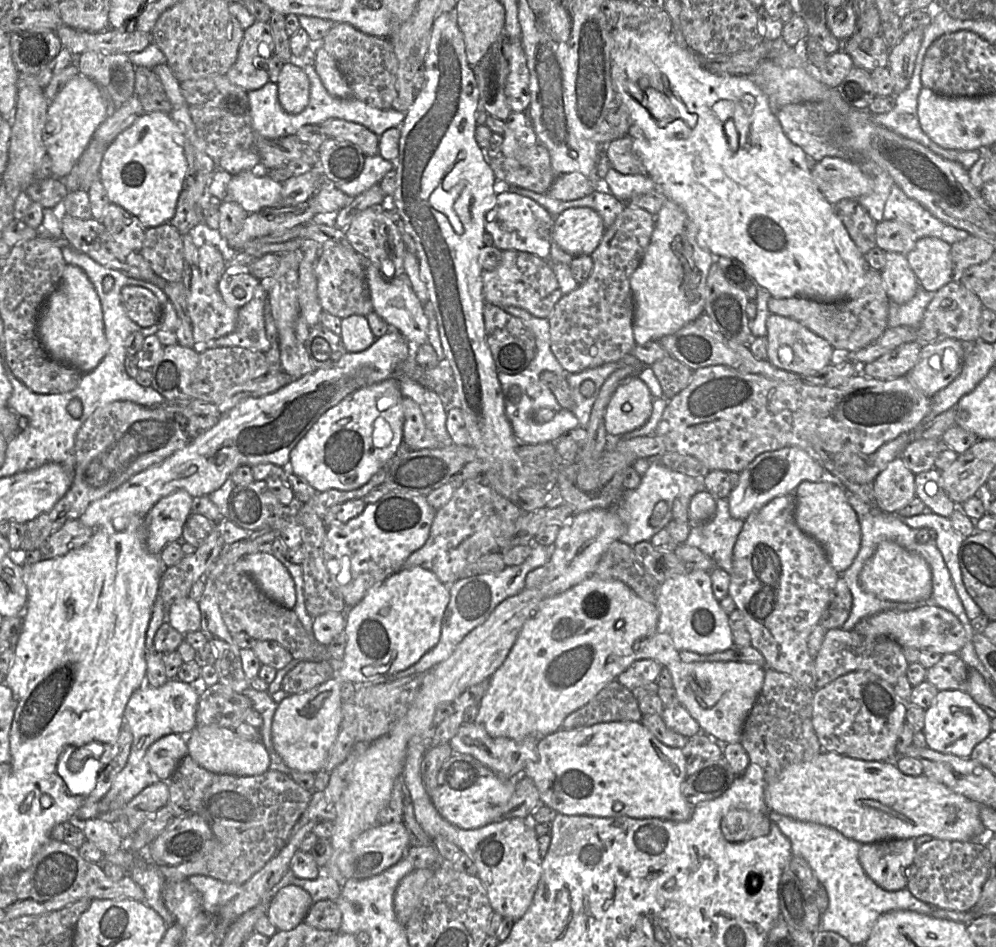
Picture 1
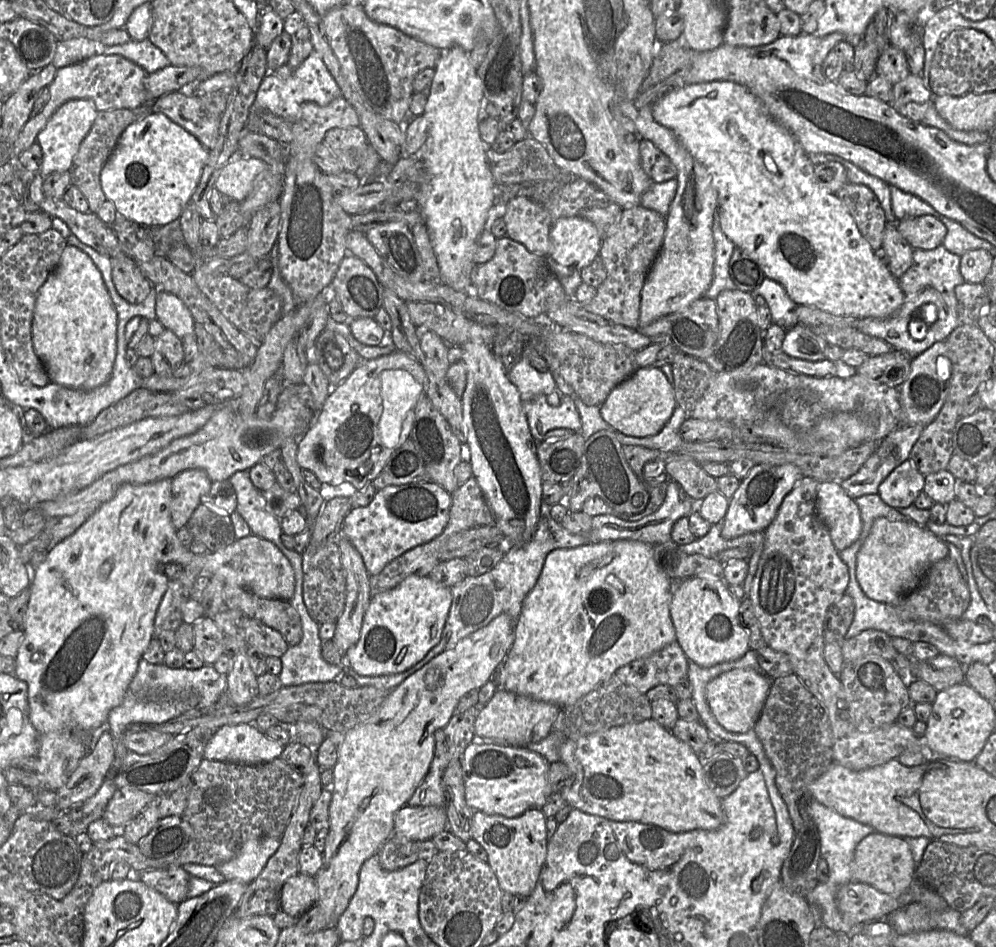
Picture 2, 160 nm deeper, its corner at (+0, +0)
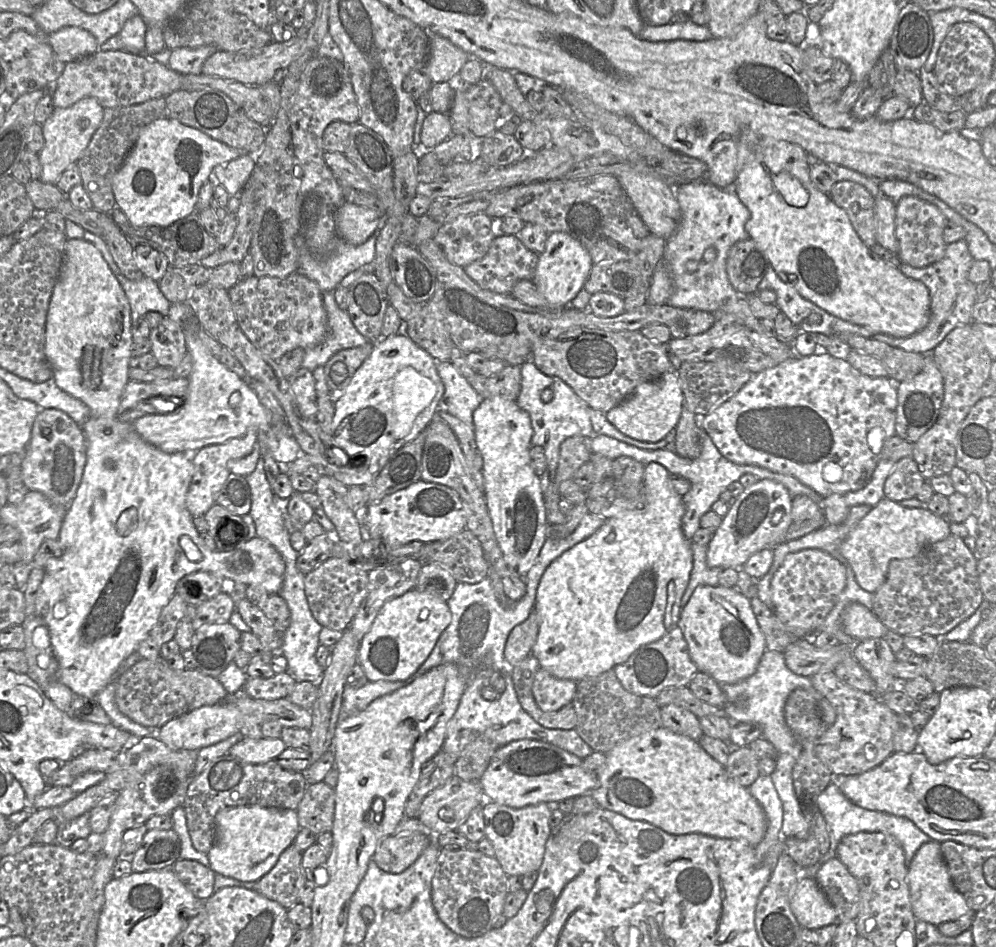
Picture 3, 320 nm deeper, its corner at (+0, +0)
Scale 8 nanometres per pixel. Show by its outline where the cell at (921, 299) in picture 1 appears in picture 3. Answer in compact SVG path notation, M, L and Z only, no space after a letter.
M960 240L948 244L943 258L927 267L915 268L906 263L902 263L899 266L900 271L905 276L922 282L929 290L929 295L930 295L929 321L923 329L914 333L913 335L899 338L883 333L876 333L860 325L857 326L864 328L865 331L870 334L871 339L882 341L893 347L901 348L906 352L929 355L935 349L935 347L938 346L952 330L954 330L958 326L970 324L973 322L973 308L975 303L977 302L977 293L976 293L976 285L972 283L968 278L968 273L973 262L974 259L969 252L966 241Z

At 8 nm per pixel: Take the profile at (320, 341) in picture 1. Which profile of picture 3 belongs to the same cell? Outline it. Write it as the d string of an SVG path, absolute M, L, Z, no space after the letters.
M376 341L342 349L334 353L323 366L326 382L332 392L343 392L353 375L371 354Z

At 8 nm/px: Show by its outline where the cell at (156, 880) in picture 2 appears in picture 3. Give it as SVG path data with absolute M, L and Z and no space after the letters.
M178 860L173 865L173 870L179 880L196 898L207 900L215 892L216 874L210 867L194 860Z

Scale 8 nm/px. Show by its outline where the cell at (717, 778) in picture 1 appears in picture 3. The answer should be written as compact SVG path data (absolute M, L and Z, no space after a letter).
M749 746L738 748L729 755L725 771L735 783L748 788L760 776L760 759Z

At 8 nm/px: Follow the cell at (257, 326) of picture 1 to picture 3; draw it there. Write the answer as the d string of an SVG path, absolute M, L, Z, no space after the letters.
M379 230L361 245L340 240L326 257L313 257L305 249L304 238L299 231L295 240L299 260L296 272L314 280L323 293L334 291L346 275L374 260L378 233Z

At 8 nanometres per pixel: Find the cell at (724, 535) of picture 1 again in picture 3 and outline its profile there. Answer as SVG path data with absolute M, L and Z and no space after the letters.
M691 542L693 566L690 572L688 586L681 598L681 609L687 604L694 590L700 586L716 586L719 583L719 574L724 568L711 568L707 565L707 545Z

